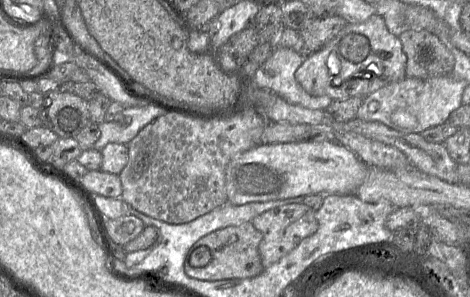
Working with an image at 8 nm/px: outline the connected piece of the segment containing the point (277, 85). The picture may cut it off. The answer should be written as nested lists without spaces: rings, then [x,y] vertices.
[[[275,47],[272,55],[257,69],[251,84],[254,88],[271,91],[286,101],[309,109],[325,110],[333,99],[329,96],[312,96],[308,94],[295,78],[295,72],[303,63],[305,57],[291,48]]]

